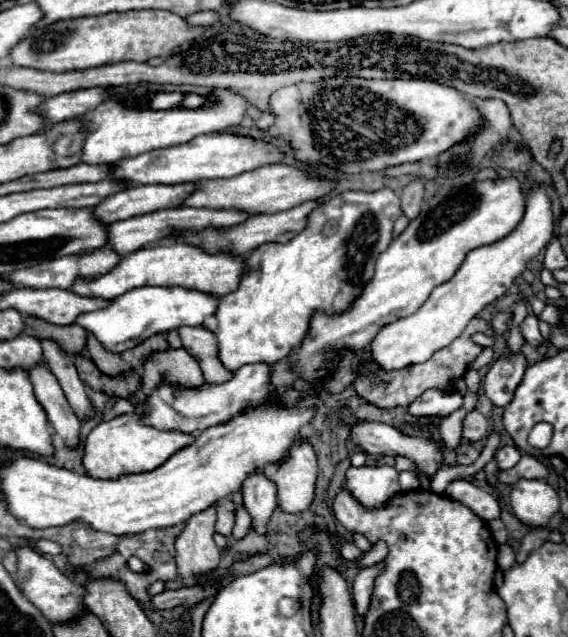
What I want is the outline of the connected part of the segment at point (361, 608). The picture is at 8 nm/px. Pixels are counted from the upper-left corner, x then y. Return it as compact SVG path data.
M378 563L374 567L368 567L368 569L362 569L354 583L352 583L352 597L354 597L354 607L356 607L356 613L364 619L366 613L368 613L368 605L370 605L370 597L372 597L372 587L374 587L374 579L376 575L382 571L384 563Z

